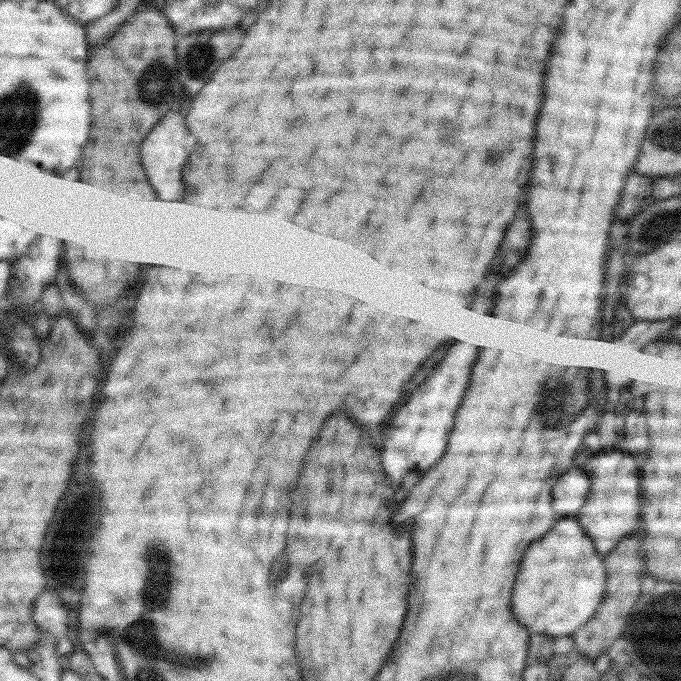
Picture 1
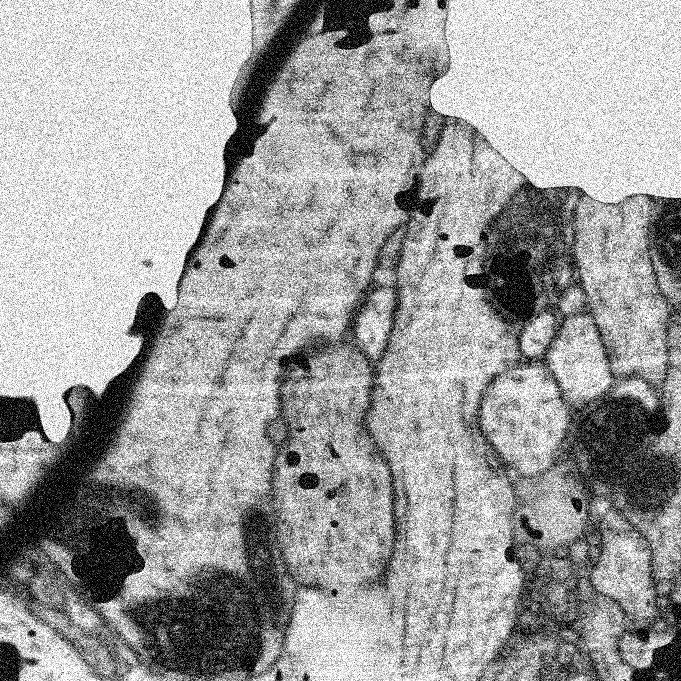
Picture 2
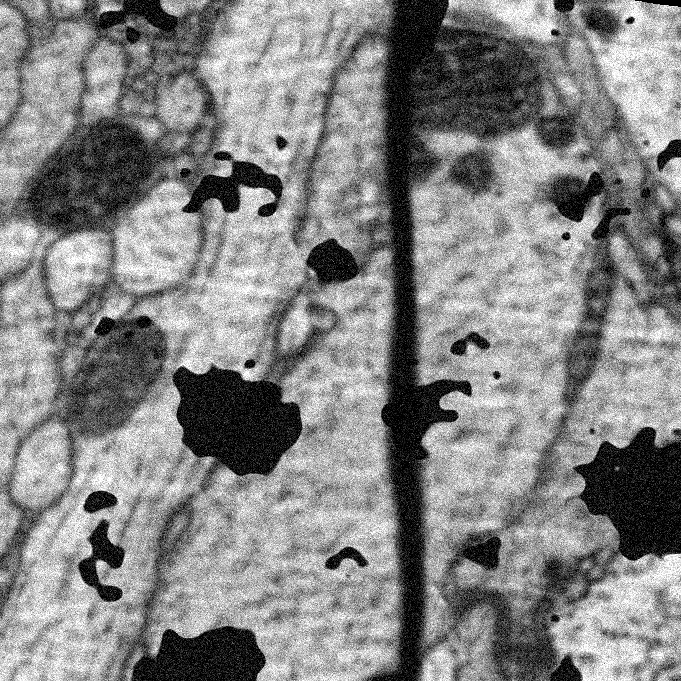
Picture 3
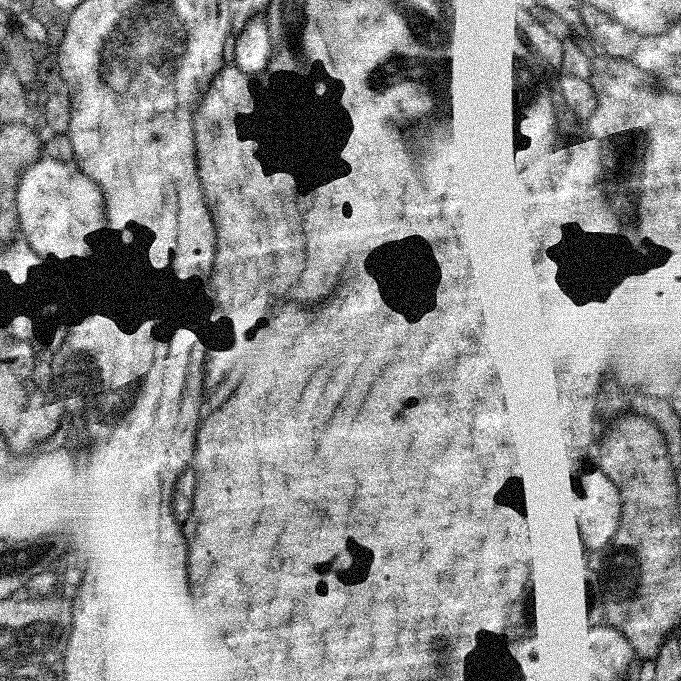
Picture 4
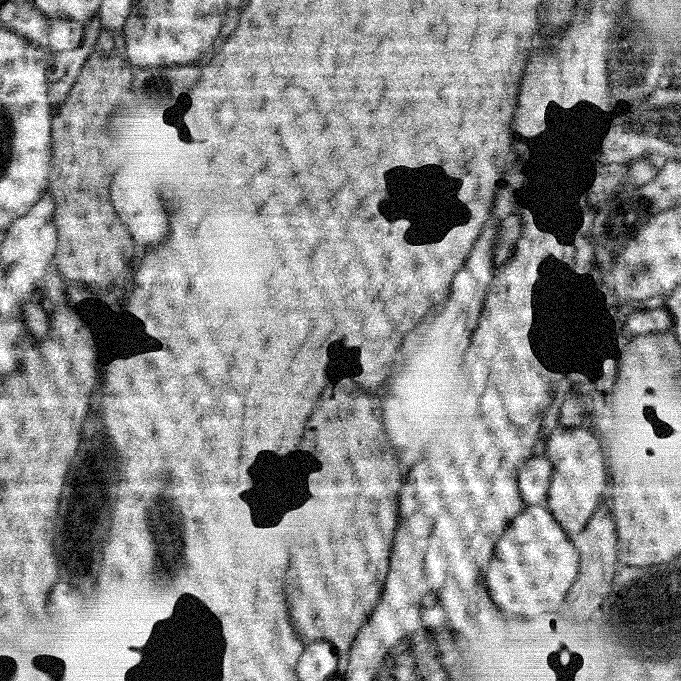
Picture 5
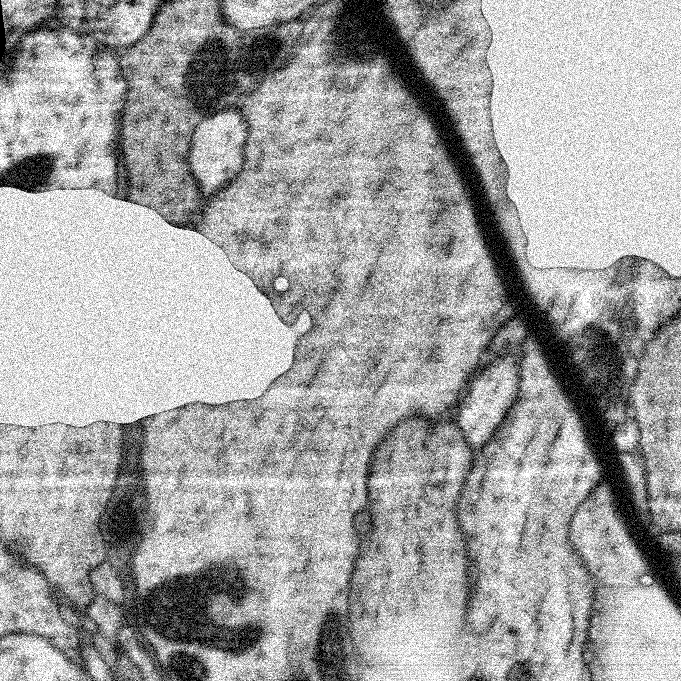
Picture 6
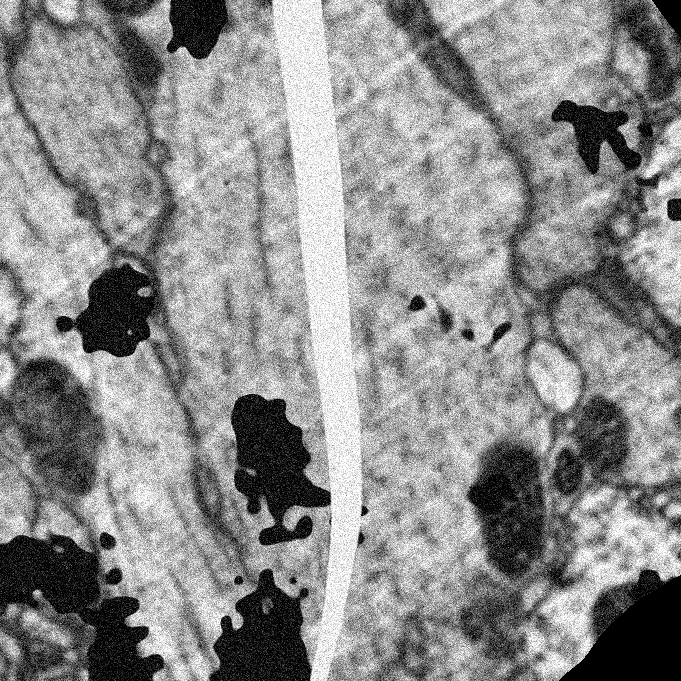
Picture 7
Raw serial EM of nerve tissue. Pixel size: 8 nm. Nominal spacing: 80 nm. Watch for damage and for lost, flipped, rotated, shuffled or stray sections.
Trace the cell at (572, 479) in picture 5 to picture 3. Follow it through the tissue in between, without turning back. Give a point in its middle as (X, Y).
(75, 265)

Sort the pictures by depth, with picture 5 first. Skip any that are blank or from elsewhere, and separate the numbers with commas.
5, 1, 4, 6, 2, 7, 3

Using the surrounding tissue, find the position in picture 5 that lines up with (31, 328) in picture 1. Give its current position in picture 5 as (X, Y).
(26, 301)

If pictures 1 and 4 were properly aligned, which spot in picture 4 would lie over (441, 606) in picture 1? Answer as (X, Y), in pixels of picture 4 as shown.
(168, 180)

